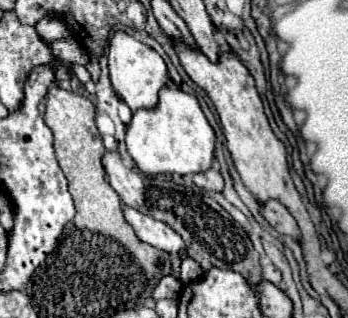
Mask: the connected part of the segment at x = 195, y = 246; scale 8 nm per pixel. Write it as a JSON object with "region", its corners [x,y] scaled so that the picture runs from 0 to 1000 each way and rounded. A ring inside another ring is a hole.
{"region":[[[305,478],[293,491],[293,522],[316,560],[316,585],[333,597],[345,629],[362,648],[391,654],[408,673],[425,673],[448,692],[466,692],[494,723],[506,723],[534,761],[540,805],[557,811],[592,855],[603,843],[632,843],[632,849],[684,855],[713,887],[730,893],[753,881],[741,792],[724,780],[713,736],[690,717],[690,704],[672,698],[672,686],[615,623],[603,623],[603,610],[580,604],[563,585],[557,591],[517,585],[471,553],[414,553],[385,528],[362,528],[339,478]]]}

